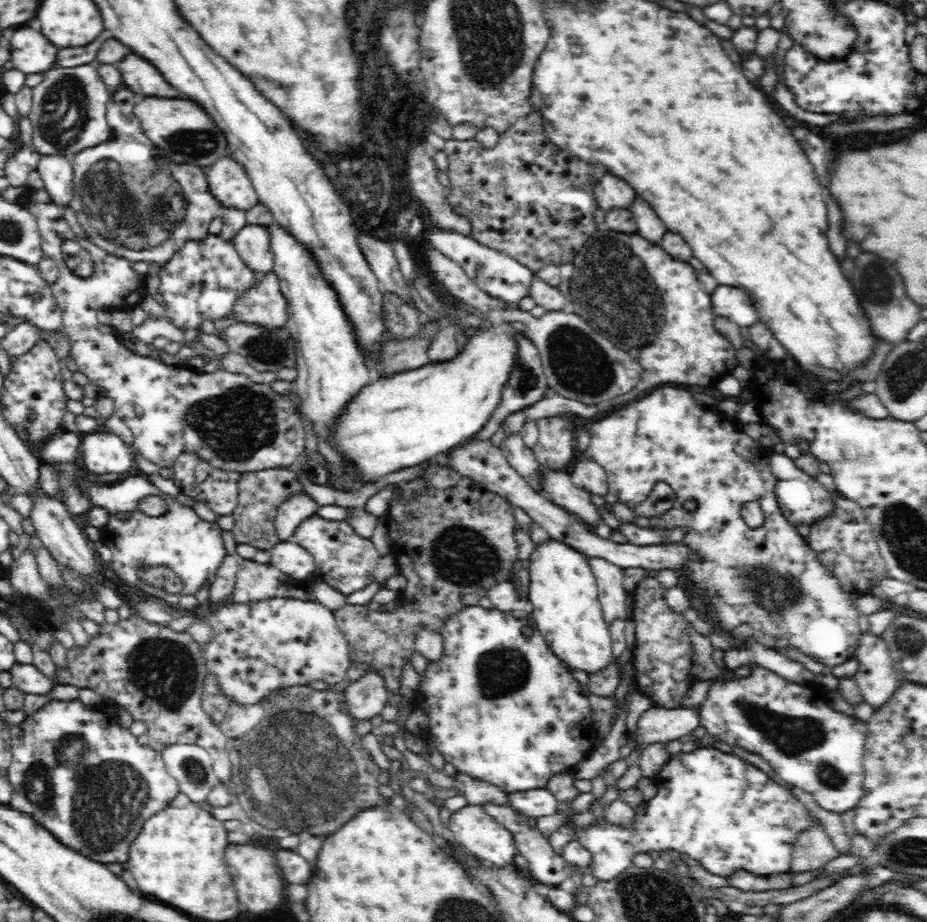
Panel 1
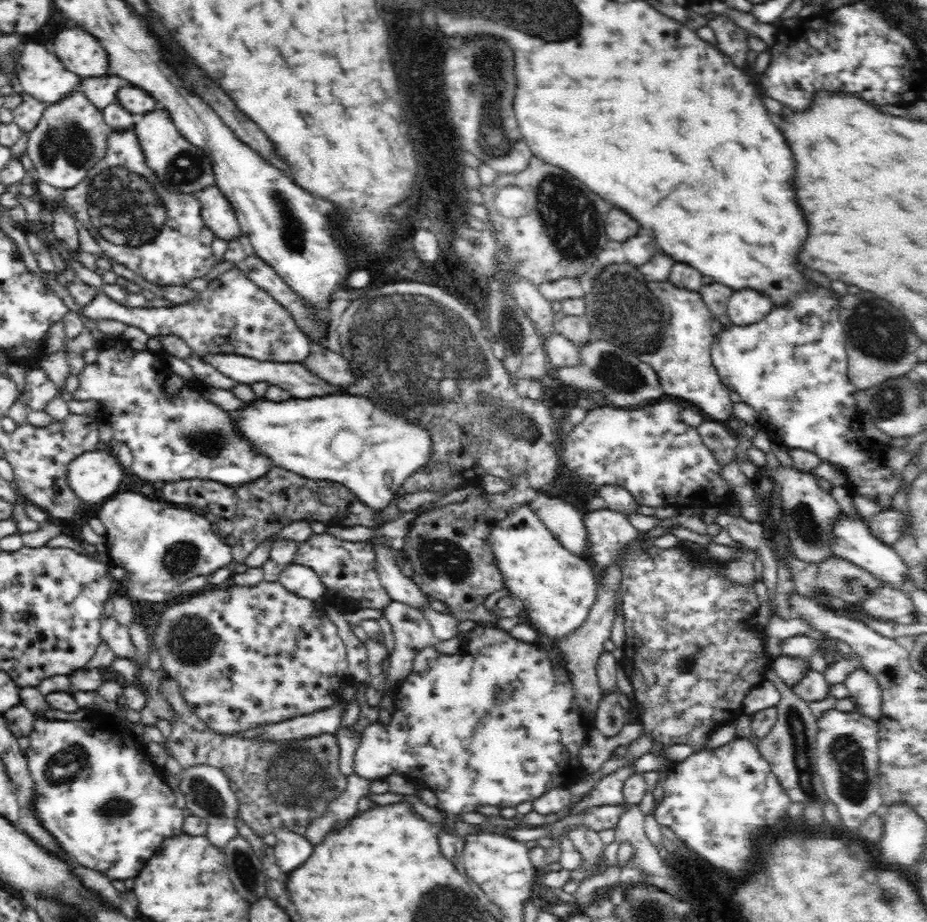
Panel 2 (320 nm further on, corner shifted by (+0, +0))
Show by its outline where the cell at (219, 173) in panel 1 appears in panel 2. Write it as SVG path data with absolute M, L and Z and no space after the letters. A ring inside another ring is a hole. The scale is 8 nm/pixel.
M215 185L202 190L197 199L200 201L202 220L214 233L214 238L228 242L242 236L242 229L230 201Z

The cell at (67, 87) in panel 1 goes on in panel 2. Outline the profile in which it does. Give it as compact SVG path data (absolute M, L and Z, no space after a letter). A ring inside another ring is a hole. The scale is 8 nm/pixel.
M78 89L47 106L27 142L27 154L34 164L37 180L60 191L80 185L89 170L104 158L110 132L102 111Z

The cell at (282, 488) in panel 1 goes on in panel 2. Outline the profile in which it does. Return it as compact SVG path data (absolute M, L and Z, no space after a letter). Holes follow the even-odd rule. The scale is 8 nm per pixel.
M272 466L264 476L249 483L234 487L239 498L235 516L232 516L232 532L236 544L231 547L234 562L242 563L245 558L270 536L282 533L286 526L294 522L322 523L326 527L333 524L353 528L364 526L381 528L386 523L396 521L402 514L399 509L400 492L391 499L391 504L383 511L372 511L365 506L348 487L332 481L308 480L294 476L288 469Z

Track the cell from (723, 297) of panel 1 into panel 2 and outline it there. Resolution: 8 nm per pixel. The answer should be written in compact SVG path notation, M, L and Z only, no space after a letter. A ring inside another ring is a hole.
M738 290L729 296L727 314L732 323L744 326L761 321L774 306L771 299L764 300L764 296L760 296L760 292Z

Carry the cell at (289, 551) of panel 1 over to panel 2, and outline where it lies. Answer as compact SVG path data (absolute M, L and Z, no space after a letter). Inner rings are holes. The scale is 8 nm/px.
M296 563L284 568L278 581L290 592L315 602L322 599L327 589L314 570Z

